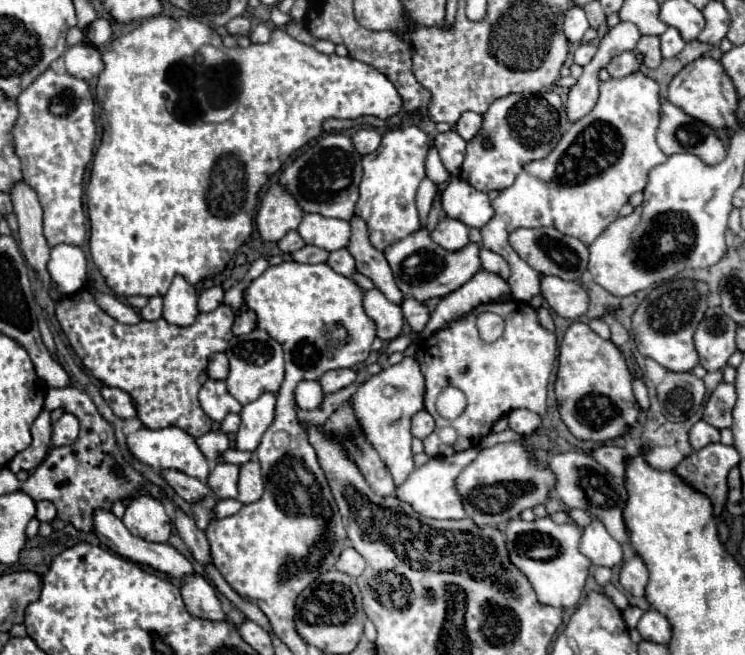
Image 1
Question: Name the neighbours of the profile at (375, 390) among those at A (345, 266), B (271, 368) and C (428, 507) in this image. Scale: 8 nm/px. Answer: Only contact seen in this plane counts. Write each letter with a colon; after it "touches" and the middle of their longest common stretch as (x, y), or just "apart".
A: apart
B: apart
C: touches (407, 478)

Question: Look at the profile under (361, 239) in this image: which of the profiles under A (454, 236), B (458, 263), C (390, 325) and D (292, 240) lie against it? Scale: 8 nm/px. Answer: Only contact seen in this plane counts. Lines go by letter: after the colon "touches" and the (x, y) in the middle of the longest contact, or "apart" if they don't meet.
A: apart
B: touches (393, 275)
C: touches (386, 296)
D: apart

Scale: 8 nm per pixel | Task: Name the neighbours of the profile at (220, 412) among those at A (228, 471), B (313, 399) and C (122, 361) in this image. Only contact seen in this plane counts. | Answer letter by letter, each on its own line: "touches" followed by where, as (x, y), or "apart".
A: apart
B: apart
C: touches (201, 405)

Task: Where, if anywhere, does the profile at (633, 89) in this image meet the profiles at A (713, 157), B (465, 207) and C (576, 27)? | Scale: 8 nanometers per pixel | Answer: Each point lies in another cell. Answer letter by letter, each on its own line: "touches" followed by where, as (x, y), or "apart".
A: touches (656, 132)
B: touches (491, 217)
C: apart

